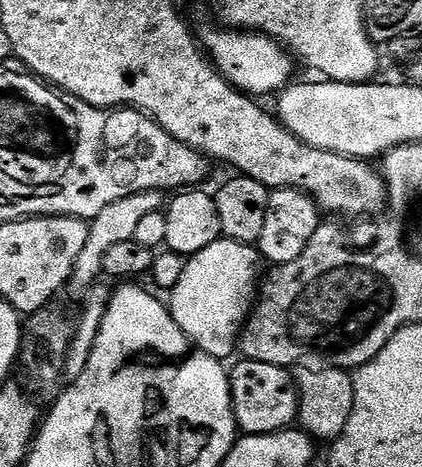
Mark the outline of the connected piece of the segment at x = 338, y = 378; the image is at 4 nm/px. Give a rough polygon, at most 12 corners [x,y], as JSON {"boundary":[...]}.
{"boundary":[[307,354],[294,366],[298,424],[333,443],[353,415],[353,377]]}

